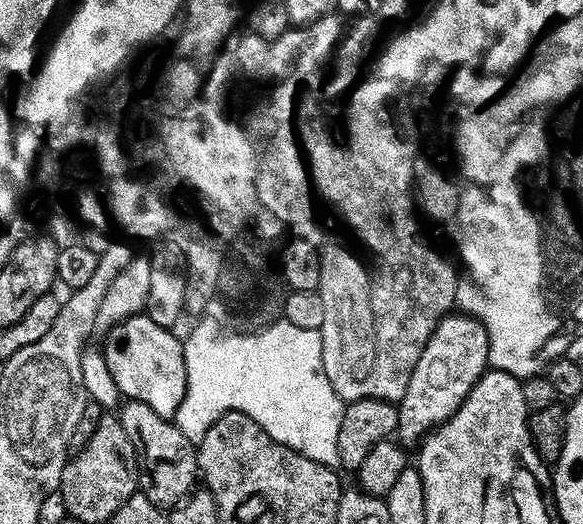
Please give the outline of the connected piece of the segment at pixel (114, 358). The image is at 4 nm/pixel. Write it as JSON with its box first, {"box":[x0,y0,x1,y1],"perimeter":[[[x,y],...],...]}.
{"box":[102,313,186,416],"perimeter":[[[146,313],[131,315],[117,327],[106,332],[102,352],[110,374],[117,383],[121,396],[145,402],[156,414],[175,416],[178,405],[186,393],[186,361],[184,344],[172,336],[169,328],[150,321]]]}

